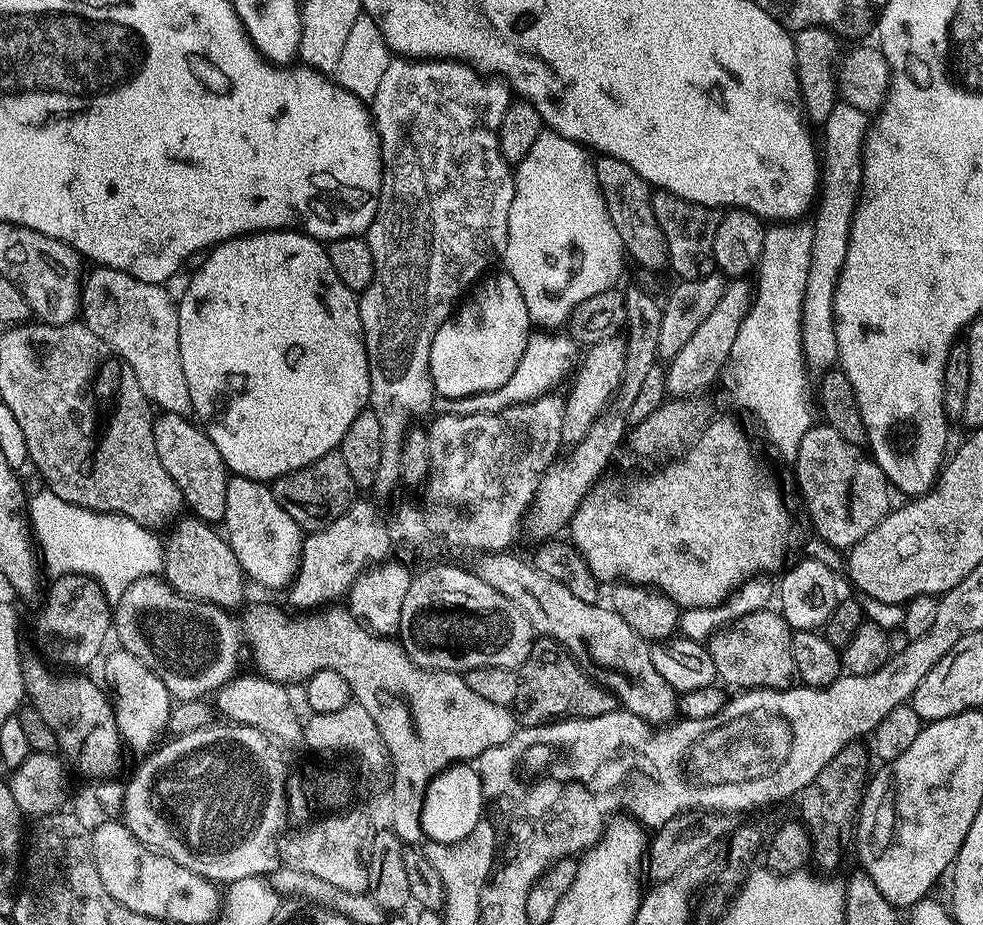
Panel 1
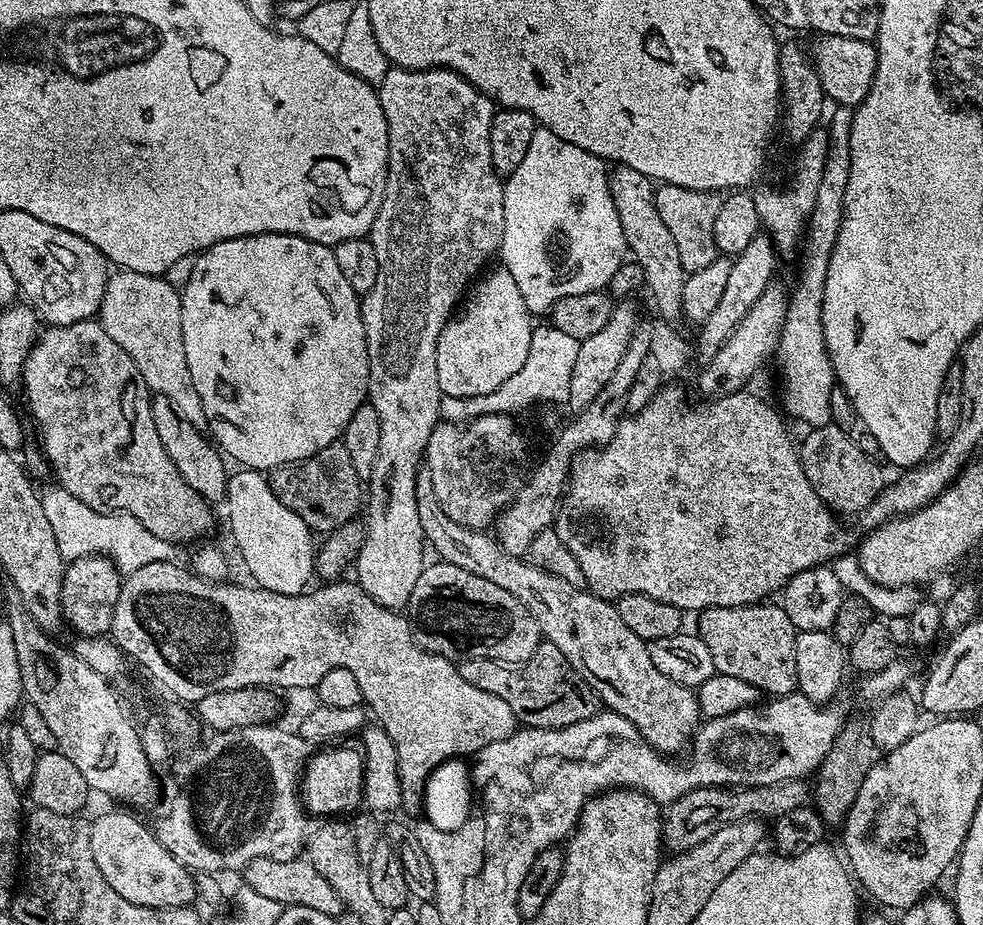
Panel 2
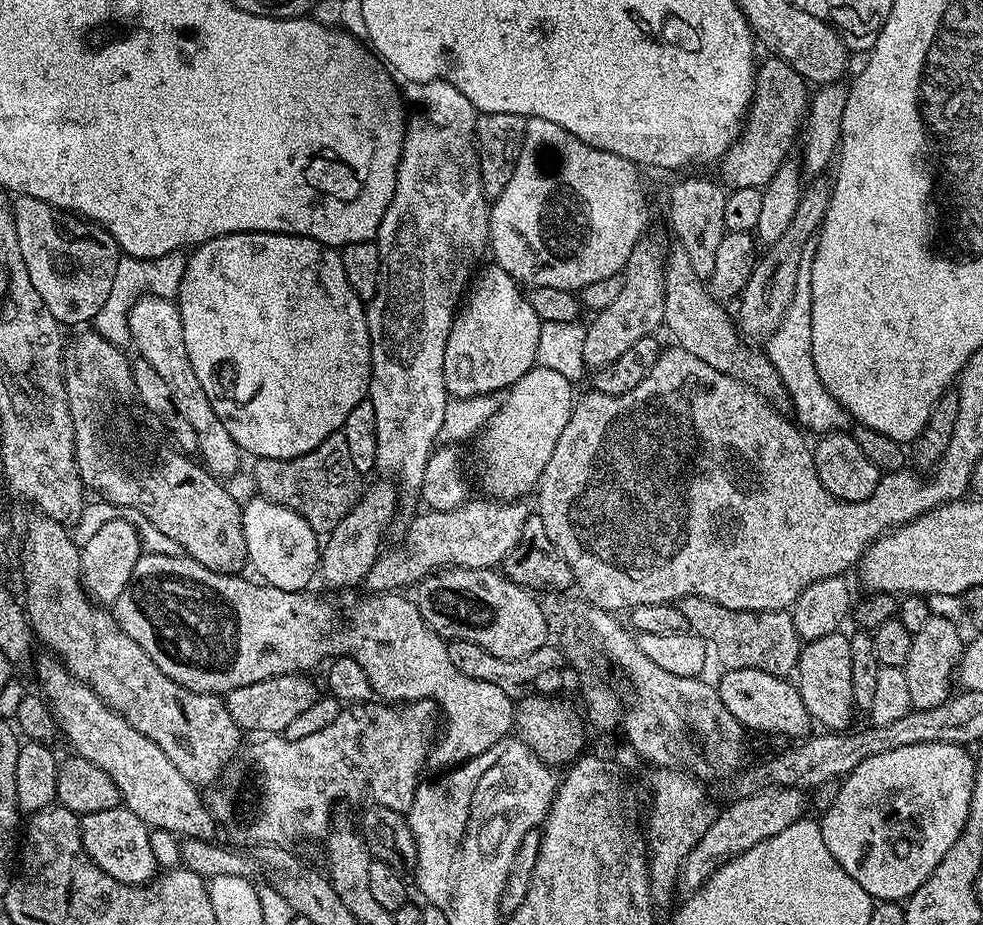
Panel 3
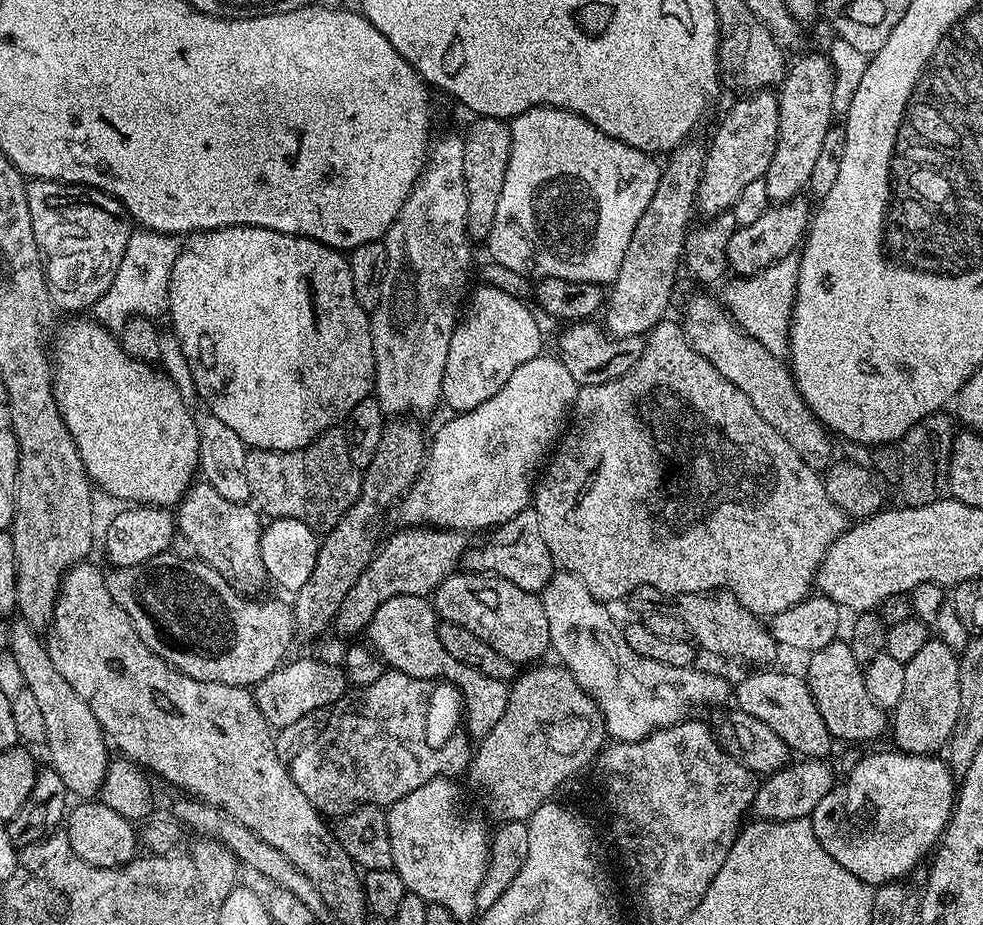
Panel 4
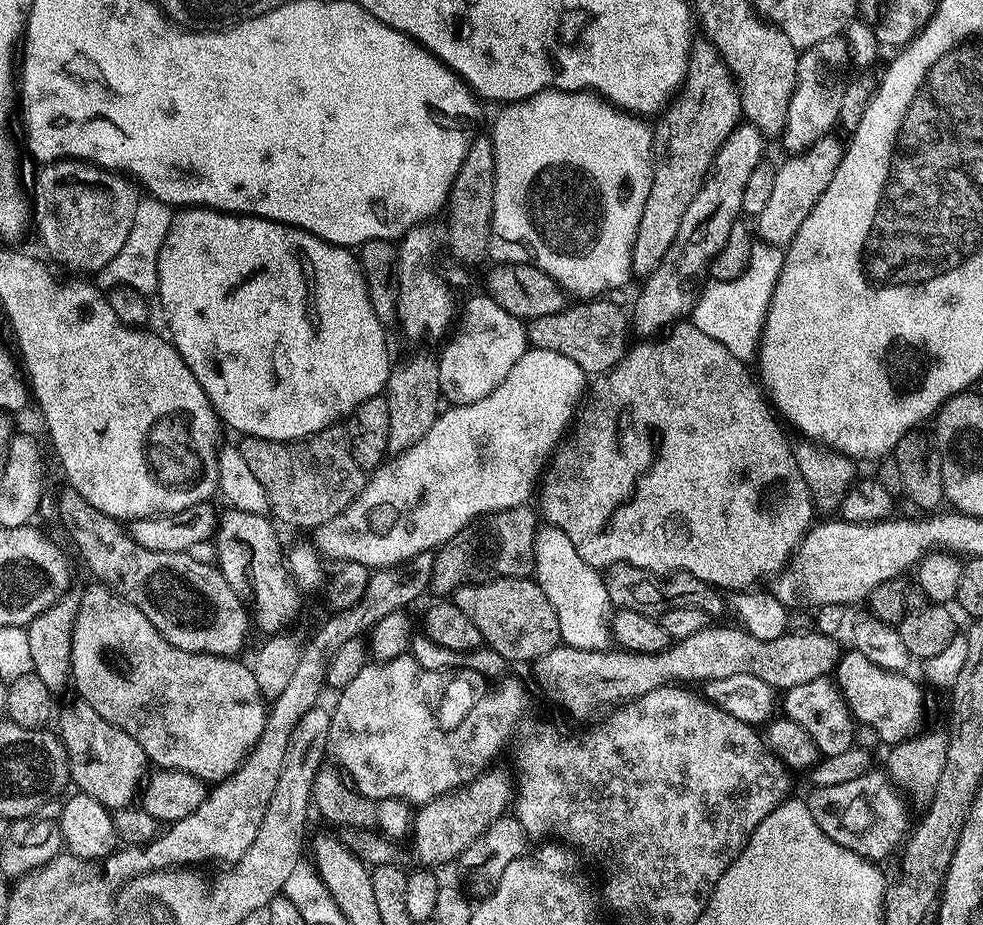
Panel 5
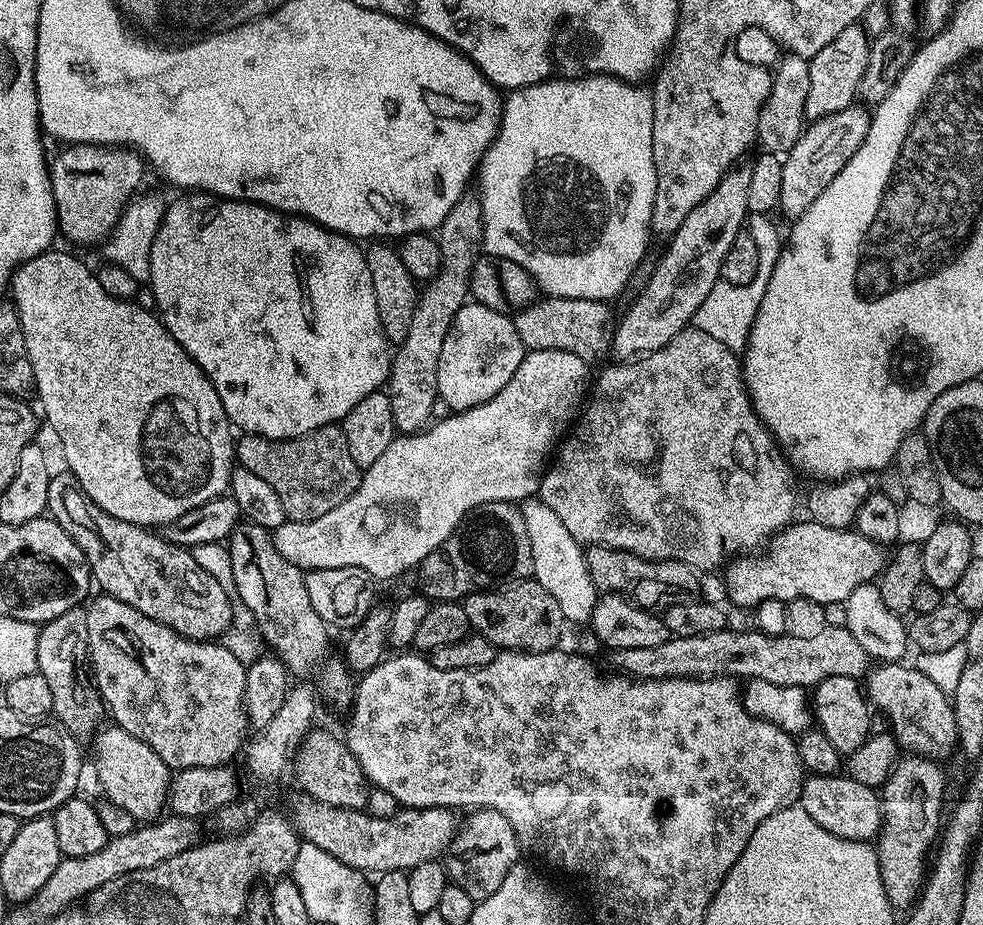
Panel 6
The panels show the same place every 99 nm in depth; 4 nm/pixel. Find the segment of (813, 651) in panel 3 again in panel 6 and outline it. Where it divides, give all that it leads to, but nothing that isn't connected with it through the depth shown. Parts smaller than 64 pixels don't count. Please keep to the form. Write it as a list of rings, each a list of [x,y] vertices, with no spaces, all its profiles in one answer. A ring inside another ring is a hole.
[[[884,662],[876,669],[873,667],[866,676],[866,699],[877,713],[887,717],[891,735],[896,737],[897,745],[905,753],[944,762],[951,752],[957,751],[960,742],[949,693],[939,689],[915,666],[907,668],[906,665],[904,662]]]

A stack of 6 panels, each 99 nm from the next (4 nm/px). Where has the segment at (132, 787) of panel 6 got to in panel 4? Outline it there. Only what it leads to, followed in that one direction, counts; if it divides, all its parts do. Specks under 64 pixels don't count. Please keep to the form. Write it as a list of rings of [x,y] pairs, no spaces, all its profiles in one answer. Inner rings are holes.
[[[27,622],[19,623],[9,630],[6,648],[22,669],[27,691],[34,694],[38,707],[42,709],[46,725],[44,744],[52,759],[49,760],[50,766],[62,778],[73,797],[95,797],[103,786],[110,767],[106,733],[94,718],[90,706],[86,706],[86,702],[82,702],[82,698],[74,694],[70,682],[66,682],[66,678],[62,678],[62,674],[54,670],[54,662],[50,662],[45,641],[36,637],[39,636],[37,629]]]

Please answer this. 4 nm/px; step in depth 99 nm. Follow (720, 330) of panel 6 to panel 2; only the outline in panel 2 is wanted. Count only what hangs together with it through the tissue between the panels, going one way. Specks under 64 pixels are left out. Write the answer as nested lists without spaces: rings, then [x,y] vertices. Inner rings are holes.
[[[843,106],[835,109],[828,129],[826,162],[822,166],[822,179],[818,186],[818,199],[808,219],[806,239],[802,244],[804,257],[800,260],[800,277],[796,289],[790,292],[788,312],[781,328],[776,360],[780,362],[780,388],[784,391],[783,411],[789,417],[808,424],[809,429],[831,424],[830,396],[837,387],[832,359],[826,350],[826,338],[822,334],[822,294],[826,294],[826,270],[830,270],[830,254],[834,254],[834,242],[844,213],[846,182],[850,182],[850,126],[853,109]]]

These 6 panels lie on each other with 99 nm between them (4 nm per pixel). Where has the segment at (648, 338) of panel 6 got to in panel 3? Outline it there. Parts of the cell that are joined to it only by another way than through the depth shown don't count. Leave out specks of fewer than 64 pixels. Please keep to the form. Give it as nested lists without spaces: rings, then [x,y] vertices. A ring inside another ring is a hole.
[[[770,56],[759,65],[751,106],[739,139],[732,144],[721,161],[719,179],[727,189],[767,187],[787,156],[808,110],[810,88],[806,80],[782,59]]]

